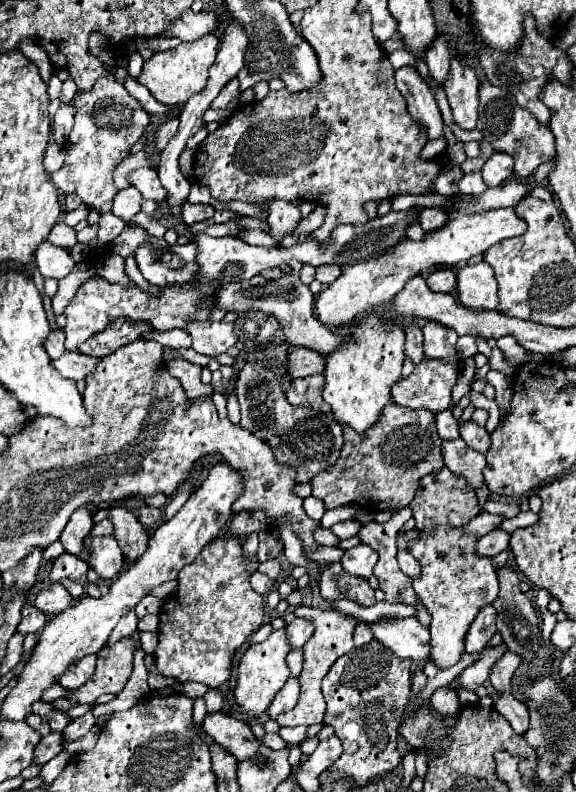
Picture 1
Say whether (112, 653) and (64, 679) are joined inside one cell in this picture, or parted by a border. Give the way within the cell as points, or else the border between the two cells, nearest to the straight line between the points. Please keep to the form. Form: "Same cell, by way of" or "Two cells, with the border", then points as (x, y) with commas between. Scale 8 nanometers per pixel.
Two cells, with the border (68, 691), (80, 688), (93, 676), (96, 670), (97, 655)

